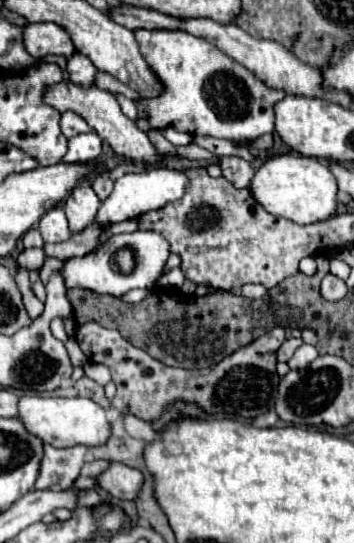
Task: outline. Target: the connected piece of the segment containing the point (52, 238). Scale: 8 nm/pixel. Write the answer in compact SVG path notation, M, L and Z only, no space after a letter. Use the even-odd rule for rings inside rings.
M54 207L50 213L46 213L42 219L40 219L40 225L38 225L38 231L42 235L42 239L46 243L58 243L58 241L66 241L72 233L68 229L68 221L66 221L66 215L60 207Z

